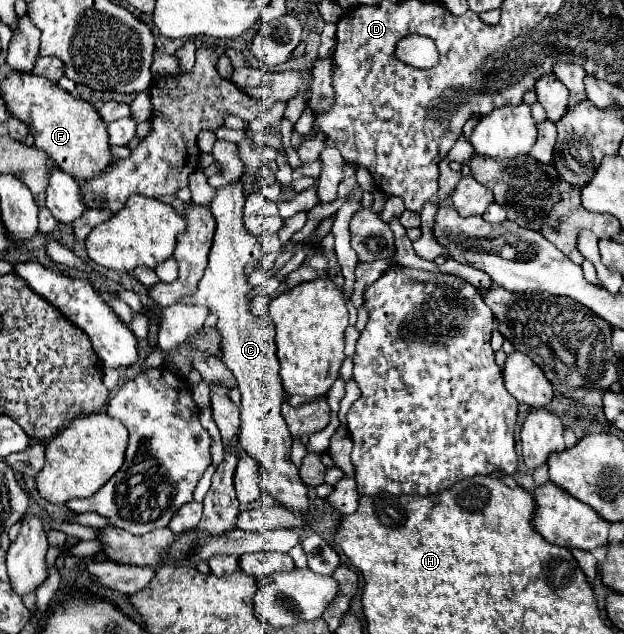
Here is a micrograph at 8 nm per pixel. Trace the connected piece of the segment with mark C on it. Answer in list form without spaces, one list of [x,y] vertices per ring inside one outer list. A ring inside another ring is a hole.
[[[238,182],[226,188],[218,188],[210,210],[216,218],[216,236],[212,250],[208,254],[208,266],[194,294],[184,298],[184,304],[206,306],[218,316],[218,330],[222,334],[222,362],[232,370],[238,380],[238,390],[242,394],[240,404],[240,446],[258,460],[260,490],[264,496],[280,502],[280,506],[298,512],[298,516],[308,514],[306,484],[298,476],[298,468],[290,462],[292,436],[280,414],[282,406],[282,382],[280,364],[276,358],[274,328],[272,324],[254,318],[250,312],[252,300],[246,296],[250,292],[250,282],[246,270],[260,260],[260,246],[256,238],[244,230],[242,208],[244,194]]]

